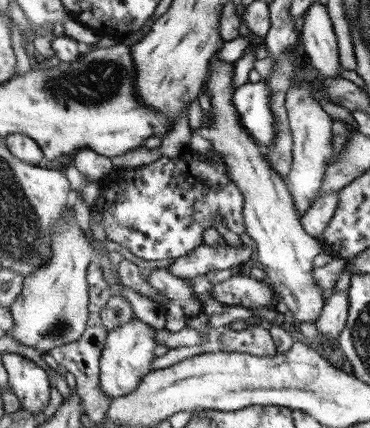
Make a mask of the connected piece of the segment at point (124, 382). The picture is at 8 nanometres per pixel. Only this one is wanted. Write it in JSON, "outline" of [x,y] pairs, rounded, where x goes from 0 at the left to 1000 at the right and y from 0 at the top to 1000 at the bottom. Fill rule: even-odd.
{"outline":[[[357,743],[338,759],[297,773],[284,818],[270,841],[270,895],[278,916],[311,935],[324,925],[362,918],[384,888],[411,867],[408,848],[419,839],[419,780],[424,771],[408,766],[376,743]]]}

